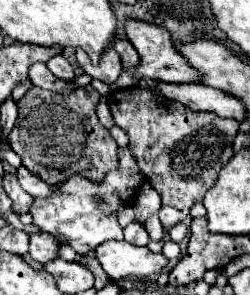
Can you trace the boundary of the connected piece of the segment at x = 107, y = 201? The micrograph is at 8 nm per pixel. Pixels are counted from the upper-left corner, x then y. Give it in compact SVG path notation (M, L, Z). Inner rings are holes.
M120 148L118 158L118 170L110 172L106 176L106 182L96 184L86 182L86 178L74 176L60 184L58 196L36 198L30 208L34 226L38 226L42 232L52 234L60 244L70 246L80 256L86 256L106 240L122 240L122 232L118 230L116 222L116 210L112 208L112 190L138 190L144 182L144 174L138 170L134 156L130 156L128 148Z

